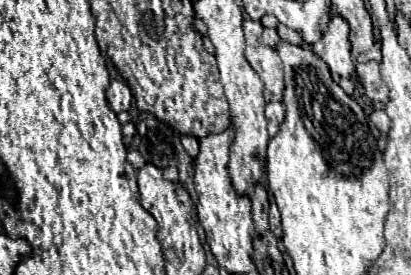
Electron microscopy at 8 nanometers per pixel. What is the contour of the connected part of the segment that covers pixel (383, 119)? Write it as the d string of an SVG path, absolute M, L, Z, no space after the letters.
M374 111L370 115L370 121L380 129L380 131L388 131L390 129L390 117L386 115L386 111Z

